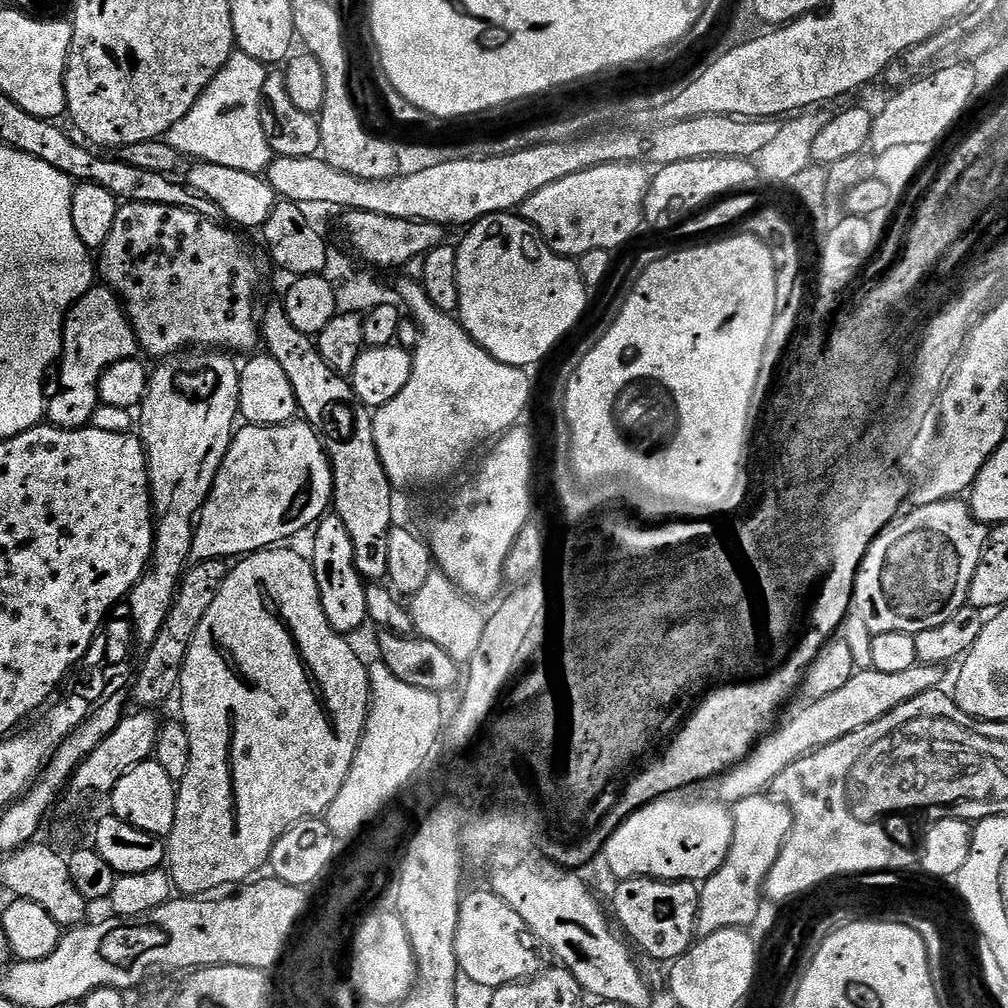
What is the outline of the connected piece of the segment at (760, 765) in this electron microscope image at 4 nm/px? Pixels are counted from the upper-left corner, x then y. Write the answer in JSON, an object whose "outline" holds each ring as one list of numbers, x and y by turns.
{"outline":[[919,662,899,674,882,674,874,667,853,672,850,682,846,682,842,690,834,690,834,694,826,694,826,698,807,701,803,705,805,708,793,714,792,720,784,725,781,723,763,737,752,753,719,781,719,799,731,806,742,798,761,795,771,789,774,778,778,778,786,766,798,762,798,758,808,756,822,746,830,746,830,742,838,742,838,738,846,738,846,734,854,734,854,730,870,726,870,722,878,722,878,718,890,714,890,710,898,710,902,702,910,702,910,698,918,698,927,692,935,693,939,689,936,687,944,680,944,672,941,665]]}

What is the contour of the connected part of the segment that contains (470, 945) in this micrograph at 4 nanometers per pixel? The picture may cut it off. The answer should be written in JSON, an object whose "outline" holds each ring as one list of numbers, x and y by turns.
{"outline":[[491,890,463,897,458,910,458,930,454,938,456,963,475,982,493,989,519,984,542,971,542,945,526,922,498,894]]}

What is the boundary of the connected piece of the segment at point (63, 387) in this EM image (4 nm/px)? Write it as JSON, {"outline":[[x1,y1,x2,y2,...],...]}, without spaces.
{"outline":[[93,286,89,292,82,294,78,302,68,312,64,319,64,350,58,361,60,368,60,385,56,393,51,393,46,404,47,423,58,428,83,428,90,420,90,407,88,399,93,399,94,385,100,380,100,376,110,366,114,366,120,360,130,360,137,355,138,345,136,343,136,331,128,321,122,301,111,288,107,286]]}

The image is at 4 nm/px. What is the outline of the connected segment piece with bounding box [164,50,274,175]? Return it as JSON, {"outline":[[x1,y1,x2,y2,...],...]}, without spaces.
{"outline":[[233,51,226,65,211,80,210,86,187,114,170,128,164,139,182,156,261,175,274,159,266,134,263,133,258,109,267,73,267,67,257,59,242,51]]}

